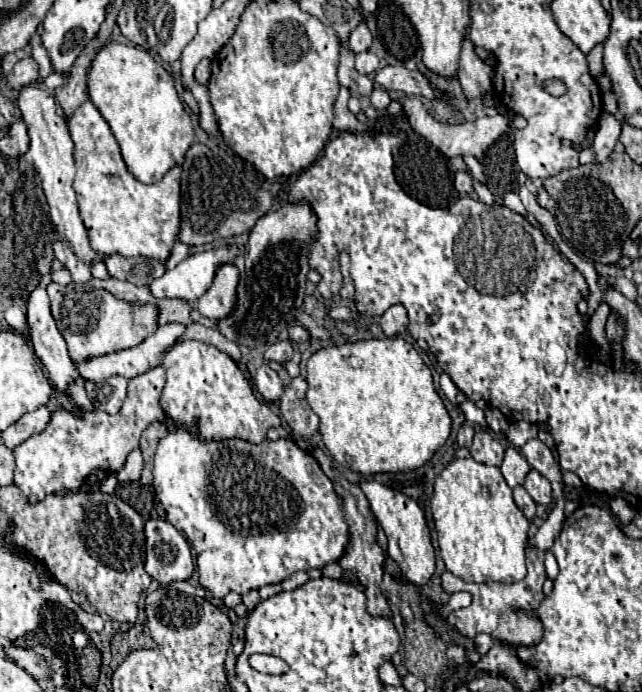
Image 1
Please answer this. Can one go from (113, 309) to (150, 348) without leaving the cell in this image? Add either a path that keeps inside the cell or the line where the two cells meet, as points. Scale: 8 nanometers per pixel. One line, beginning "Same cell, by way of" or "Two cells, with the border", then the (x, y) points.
Two cells, with the border (76, 362), (135, 347), (135, 345), (139, 345), (147, 337), (153, 335), (157, 331), (158, 326)

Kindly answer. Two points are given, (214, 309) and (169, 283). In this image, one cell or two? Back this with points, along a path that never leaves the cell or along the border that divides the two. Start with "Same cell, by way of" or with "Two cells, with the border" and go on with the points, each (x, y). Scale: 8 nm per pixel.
Two cells, with the border (195, 305), (196, 302), (211, 288), (211, 285), (215, 280), (217, 271), (221, 268), (221, 265), (234, 265)

